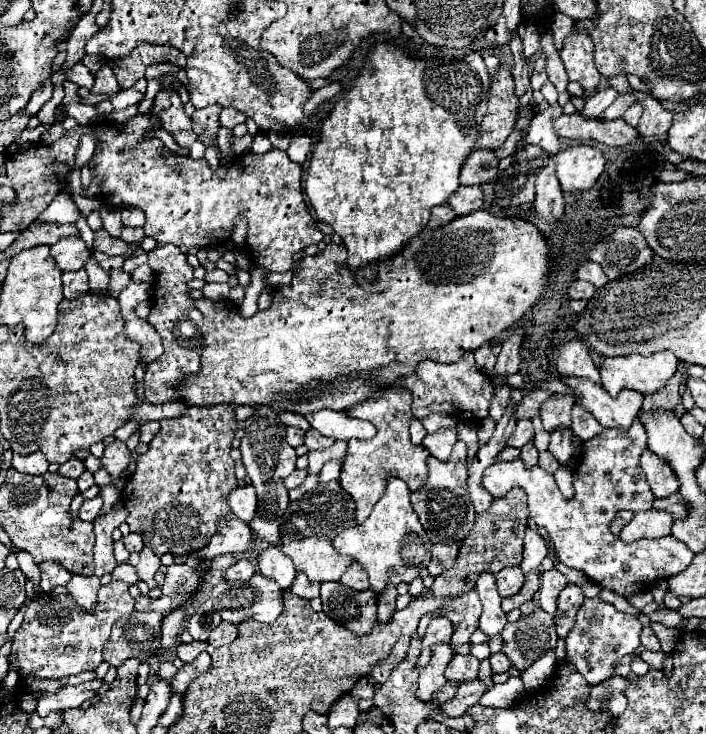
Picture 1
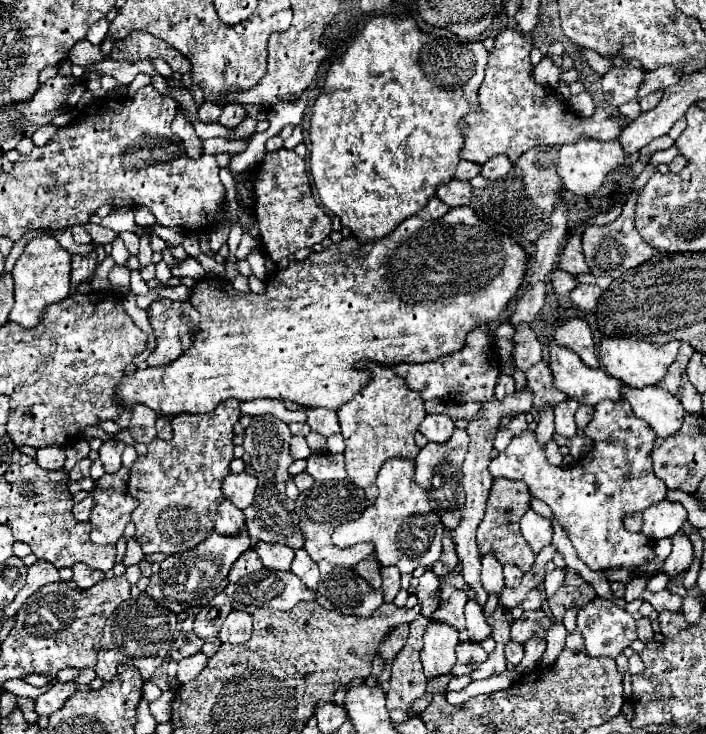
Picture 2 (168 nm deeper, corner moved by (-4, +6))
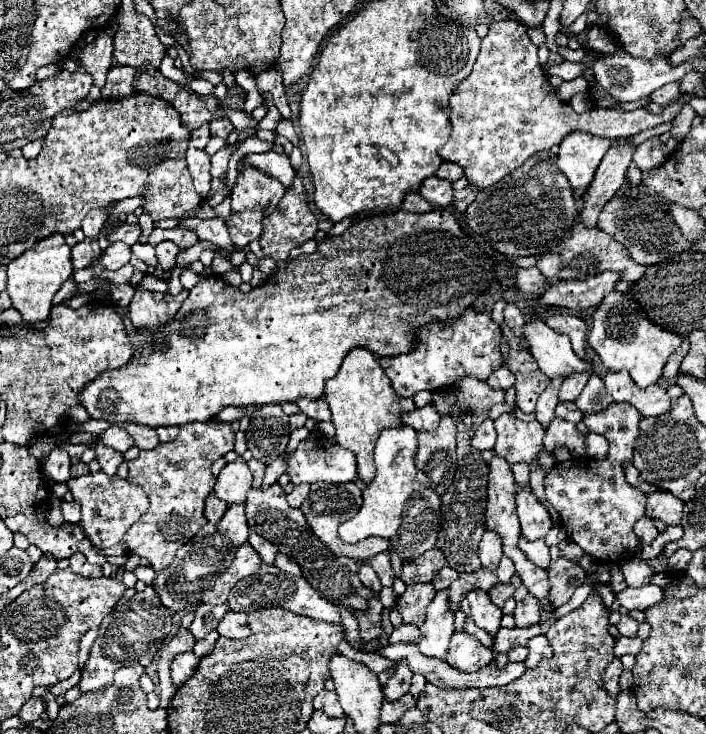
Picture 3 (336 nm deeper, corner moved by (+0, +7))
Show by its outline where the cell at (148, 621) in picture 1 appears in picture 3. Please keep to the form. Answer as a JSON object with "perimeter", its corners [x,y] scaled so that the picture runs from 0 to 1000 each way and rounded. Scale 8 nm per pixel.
{"perimeter":[[[210,797],[201,808],[193,808],[184,816],[173,813],[164,822],[164,827],[156,832],[156,838],[142,849],[139,868],[127,884],[127,895],[116,914],[116,925],[113,925],[116,944],[122,944],[125,939],[142,939],[159,933],[161,917],[170,909],[181,909],[193,903],[198,903],[201,909],[212,909],[221,892],[244,873],[244,865],[246,865],[244,835],[227,822],[218,800]]]}

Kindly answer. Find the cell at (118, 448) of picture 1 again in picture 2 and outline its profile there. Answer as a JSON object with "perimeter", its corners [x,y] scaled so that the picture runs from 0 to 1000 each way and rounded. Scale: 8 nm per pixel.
{"perimeter":[[[150,599],[139,619],[142,619],[142,629],[147,632],[147,640],[150,643],[164,643],[170,635],[173,635],[173,613],[176,613],[176,605],[173,602],[161,602],[161,599]]]}

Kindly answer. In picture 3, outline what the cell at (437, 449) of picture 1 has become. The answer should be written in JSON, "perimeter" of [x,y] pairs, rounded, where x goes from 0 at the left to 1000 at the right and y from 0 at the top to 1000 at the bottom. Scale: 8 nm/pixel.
{"perimeter":[[[603,552],[603,554],[586,557],[584,563],[572,563],[569,571],[572,571],[572,579],[578,579],[589,587],[618,587],[618,582],[623,576],[623,565],[615,557],[615,552]]]}

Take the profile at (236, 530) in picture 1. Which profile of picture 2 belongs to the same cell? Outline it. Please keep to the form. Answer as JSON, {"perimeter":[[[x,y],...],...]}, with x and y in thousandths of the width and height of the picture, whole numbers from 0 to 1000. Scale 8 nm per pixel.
{"perimeter":[[[323,681],[312,684],[312,689],[306,692],[306,717],[303,722],[309,728],[317,730],[329,730],[334,725],[340,725],[340,719],[346,719],[348,708],[346,708],[346,698],[334,689],[329,689]]]}

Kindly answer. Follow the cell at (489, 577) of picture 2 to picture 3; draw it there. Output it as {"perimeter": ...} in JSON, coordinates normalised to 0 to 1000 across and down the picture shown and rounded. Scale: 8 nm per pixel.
{"perimeter":[[[697,723],[686,726],[680,745],[677,745],[677,759],[680,759],[686,775],[703,778],[705,764],[711,759],[711,740],[708,740],[708,732],[703,726],[697,726]]]}

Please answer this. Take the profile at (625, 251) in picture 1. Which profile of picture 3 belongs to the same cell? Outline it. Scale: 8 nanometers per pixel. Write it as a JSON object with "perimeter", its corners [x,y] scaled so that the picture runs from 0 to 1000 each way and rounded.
{"perimeter":[[[827,304],[813,307],[807,323],[799,326],[790,345],[799,353],[793,380],[833,380],[839,375],[867,369],[867,372],[875,372],[881,383],[904,383],[915,369],[912,361],[898,358],[898,353],[890,347],[890,339],[881,331],[875,331],[873,326],[864,326],[864,320],[858,320],[853,312],[830,309]]]}

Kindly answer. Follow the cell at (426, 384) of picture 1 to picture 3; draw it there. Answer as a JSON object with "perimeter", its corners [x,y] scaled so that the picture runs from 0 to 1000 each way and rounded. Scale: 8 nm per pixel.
{"perimeter":[[[666,418],[666,424],[657,424],[657,429],[652,429],[652,435],[635,446],[601,446],[601,451],[595,451],[595,467],[589,467],[581,481],[541,486],[538,497],[567,541],[584,541],[601,530],[637,530],[654,514],[674,514],[688,519],[691,511],[711,497],[705,478],[708,459],[711,448],[694,435],[694,426]]]}

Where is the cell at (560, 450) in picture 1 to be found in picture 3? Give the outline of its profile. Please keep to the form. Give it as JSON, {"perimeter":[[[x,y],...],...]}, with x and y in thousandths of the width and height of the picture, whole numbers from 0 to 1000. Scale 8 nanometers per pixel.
{"perimeter":[[[807,511],[805,516],[799,516],[790,535],[790,546],[813,546],[824,535],[833,514],[836,511]]]}

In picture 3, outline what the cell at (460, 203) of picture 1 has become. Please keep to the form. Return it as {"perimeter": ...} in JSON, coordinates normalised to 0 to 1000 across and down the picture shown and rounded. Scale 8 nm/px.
{"perimeter":[[[620,241],[601,244],[595,255],[595,266],[601,266],[601,271],[606,271],[615,285],[629,285],[643,277],[640,249],[632,244],[620,244]]]}

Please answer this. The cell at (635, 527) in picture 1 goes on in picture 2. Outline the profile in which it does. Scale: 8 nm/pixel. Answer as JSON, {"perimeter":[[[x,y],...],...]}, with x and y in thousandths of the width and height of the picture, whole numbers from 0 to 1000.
{"perimeter":[[[935,681],[912,695],[912,717],[909,728],[918,730],[924,738],[955,730],[966,714],[975,708],[975,698],[963,684]]]}

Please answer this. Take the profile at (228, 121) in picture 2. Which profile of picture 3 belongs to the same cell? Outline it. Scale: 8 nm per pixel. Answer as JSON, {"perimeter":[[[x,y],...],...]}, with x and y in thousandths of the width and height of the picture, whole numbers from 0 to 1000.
{"perimeter":[[[303,162],[303,165],[297,168],[297,178],[300,178],[300,184],[314,187],[314,189],[320,189],[323,181],[326,181],[329,176],[331,176],[331,173],[329,173],[329,168],[326,168],[323,162]]]}

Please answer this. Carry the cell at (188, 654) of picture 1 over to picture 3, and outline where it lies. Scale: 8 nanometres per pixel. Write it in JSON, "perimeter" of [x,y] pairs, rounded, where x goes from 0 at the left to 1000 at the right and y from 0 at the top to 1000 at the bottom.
{"perimeter":[[[255,857],[255,860],[246,865],[246,871],[238,876],[238,881],[229,887],[229,895],[227,895],[227,914],[229,914],[229,920],[238,914],[244,898],[246,898],[249,892],[255,892],[255,890],[272,887],[275,876],[278,876],[275,865],[272,865],[266,857]]]}

